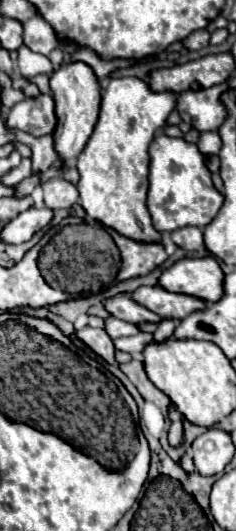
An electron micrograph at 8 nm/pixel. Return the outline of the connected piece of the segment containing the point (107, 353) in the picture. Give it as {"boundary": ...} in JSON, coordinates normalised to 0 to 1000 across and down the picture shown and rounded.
{"boundary":[[[352,616],[326,623],[326,635],[377,650],[411,669],[428,669],[453,684],[487,684],[487,653],[479,638],[445,627],[445,620],[394,620],[394,616]]]}

